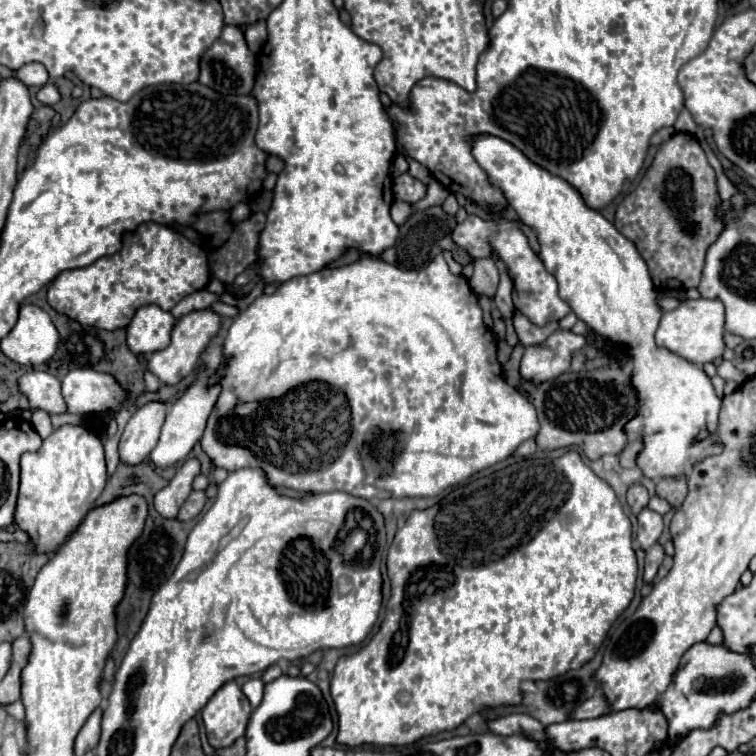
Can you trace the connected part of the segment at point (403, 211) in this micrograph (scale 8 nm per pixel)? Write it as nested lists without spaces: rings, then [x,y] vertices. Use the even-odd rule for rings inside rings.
[[[394,201],[392,203],[392,209],[390,209],[390,215],[392,215],[392,221],[394,223],[398,223],[398,225],[402,225],[404,221],[406,221],[406,217],[410,215],[410,205],[408,203],[404,203],[404,201]]]

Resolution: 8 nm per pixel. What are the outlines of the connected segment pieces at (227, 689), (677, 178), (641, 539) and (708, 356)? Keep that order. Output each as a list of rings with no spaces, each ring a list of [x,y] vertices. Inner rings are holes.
[[[228,681],[202,709],[208,743],[214,749],[230,747],[238,737],[246,733],[250,715],[252,707],[242,689],[236,685],[236,681]]]
[[[674,133],[660,145],[636,193],[630,193],[618,205],[614,225],[644,257],[656,289],[688,289],[698,287],[704,253],[724,227],[716,217],[718,205],[716,171],[710,167],[700,143],[690,133]]]
[[[648,507],[638,515],[638,543],[640,543],[640,549],[648,551],[660,537],[662,533],[662,515],[658,515],[656,511],[650,511]]]
[[[686,299],[680,303],[678,309],[668,311],[662,315],[660,327],[656,331],[656,343],[660,347],[670,349],[672,353],[696,363],[704,365],[708,361],[720,359],[726,345],[724,345],[724,305],[722,301],[712,301],[712,299]]]

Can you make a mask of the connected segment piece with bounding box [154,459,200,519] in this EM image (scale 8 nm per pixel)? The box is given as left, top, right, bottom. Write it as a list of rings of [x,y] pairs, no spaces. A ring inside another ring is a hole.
[[[188,459],[174,475],[174,479],[156,493],[154,507],[164,519],[176,519],[178,509],[192,491],[192,479],[200,473],[198,459]]]

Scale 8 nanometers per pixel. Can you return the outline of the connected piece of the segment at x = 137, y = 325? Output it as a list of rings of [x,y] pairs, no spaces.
[[[144,305],[126,327],[126,343],[134,355],[146,355],[168,347],[174,317],[156,305]]]

